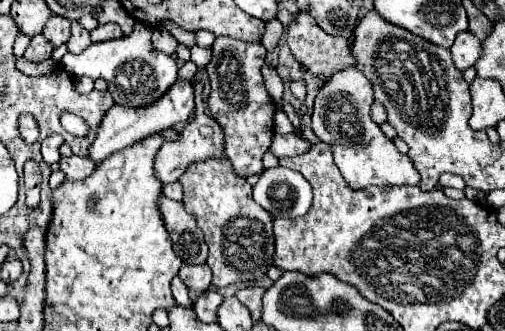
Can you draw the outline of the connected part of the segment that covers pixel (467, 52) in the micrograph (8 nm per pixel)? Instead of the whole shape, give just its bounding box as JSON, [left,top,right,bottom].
[450,30,482,70]

